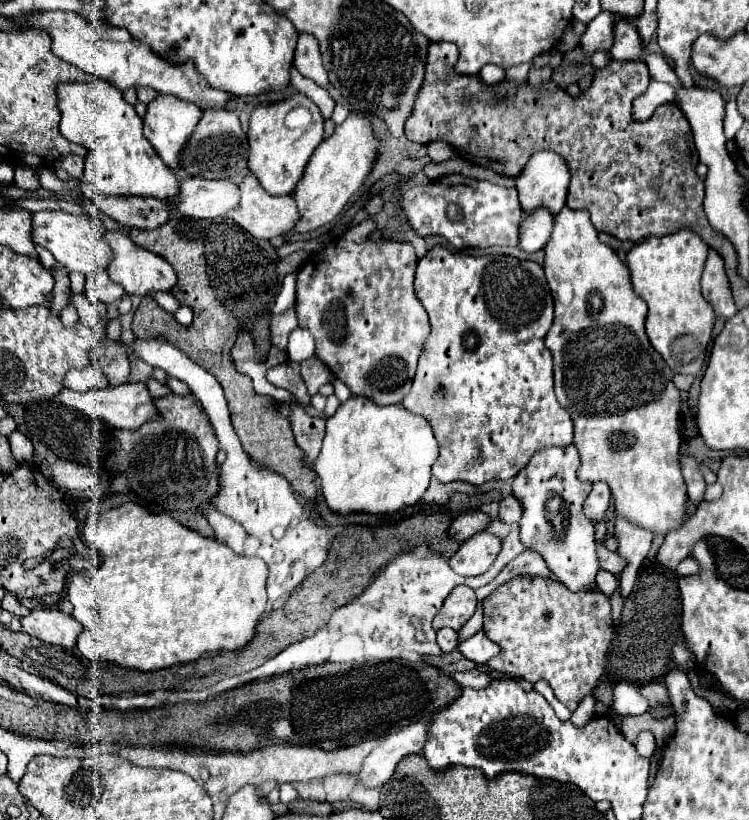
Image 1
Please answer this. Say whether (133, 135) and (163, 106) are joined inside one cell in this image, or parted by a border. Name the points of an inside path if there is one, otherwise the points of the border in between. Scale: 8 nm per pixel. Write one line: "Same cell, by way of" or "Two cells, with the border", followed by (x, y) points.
Two cells, with the border (143, 119), (144, 135), (153, 145), (156, 153), (159, 153), (160, 159), (163, 159), (163, 162), (169, 168), (181, 174)

